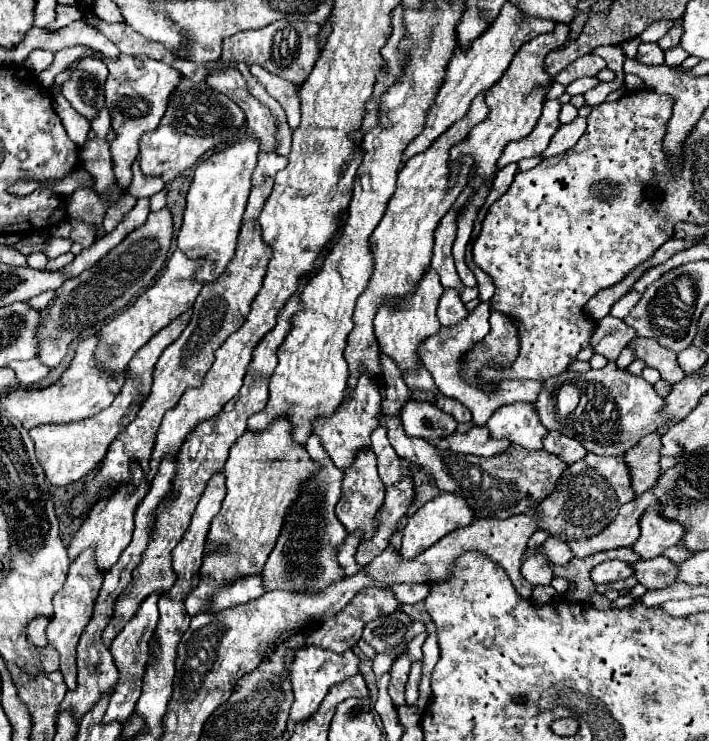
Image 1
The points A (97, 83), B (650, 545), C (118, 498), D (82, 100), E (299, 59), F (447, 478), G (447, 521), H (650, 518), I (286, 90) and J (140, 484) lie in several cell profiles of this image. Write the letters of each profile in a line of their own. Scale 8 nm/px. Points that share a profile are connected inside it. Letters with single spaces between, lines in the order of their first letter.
A D
B H
C J
E
F
G
I

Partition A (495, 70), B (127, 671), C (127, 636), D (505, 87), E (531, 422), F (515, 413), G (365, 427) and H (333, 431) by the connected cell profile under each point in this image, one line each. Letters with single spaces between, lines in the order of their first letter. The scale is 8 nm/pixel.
A
B C
D
E F
G H

